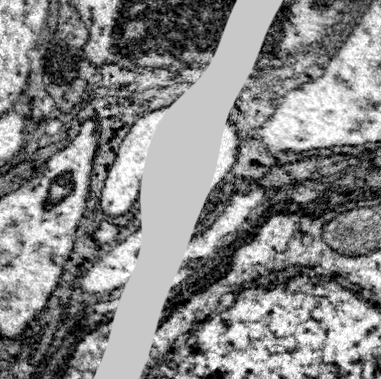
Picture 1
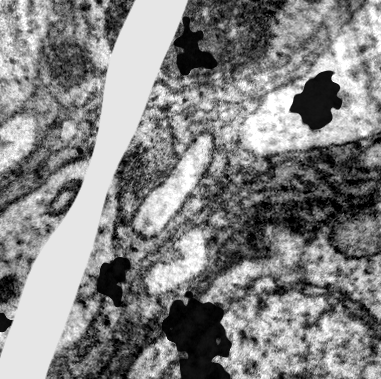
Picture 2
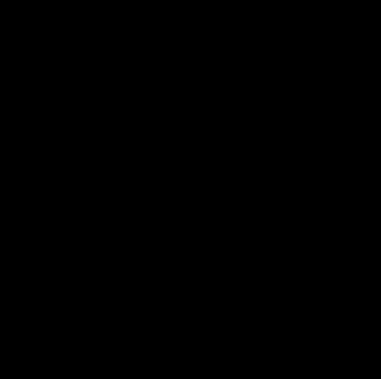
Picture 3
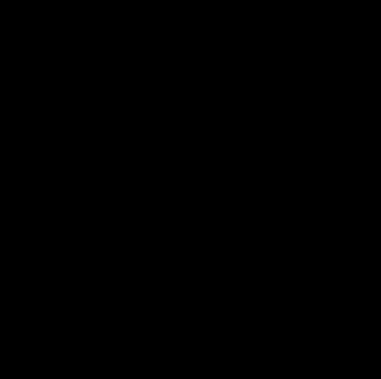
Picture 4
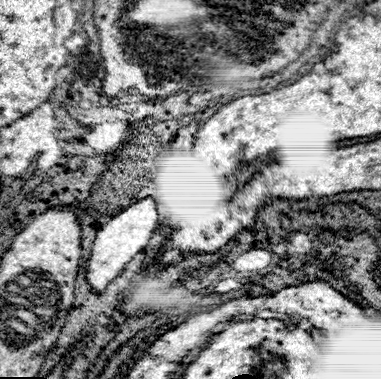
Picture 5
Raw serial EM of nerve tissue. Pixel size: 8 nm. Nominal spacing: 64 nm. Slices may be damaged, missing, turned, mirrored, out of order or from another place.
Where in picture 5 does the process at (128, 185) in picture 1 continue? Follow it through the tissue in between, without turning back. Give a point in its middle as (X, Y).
(128, 233)

